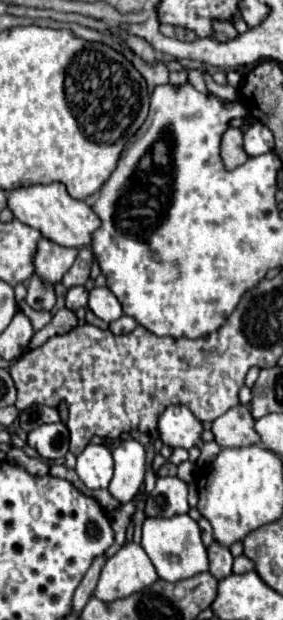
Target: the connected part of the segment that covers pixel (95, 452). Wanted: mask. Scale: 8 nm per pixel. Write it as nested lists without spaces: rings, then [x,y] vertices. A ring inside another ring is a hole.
[[[88,444],[78,456],[76,474],[92,490],[108,488],[112,480],[112,452],[102,444]]]

